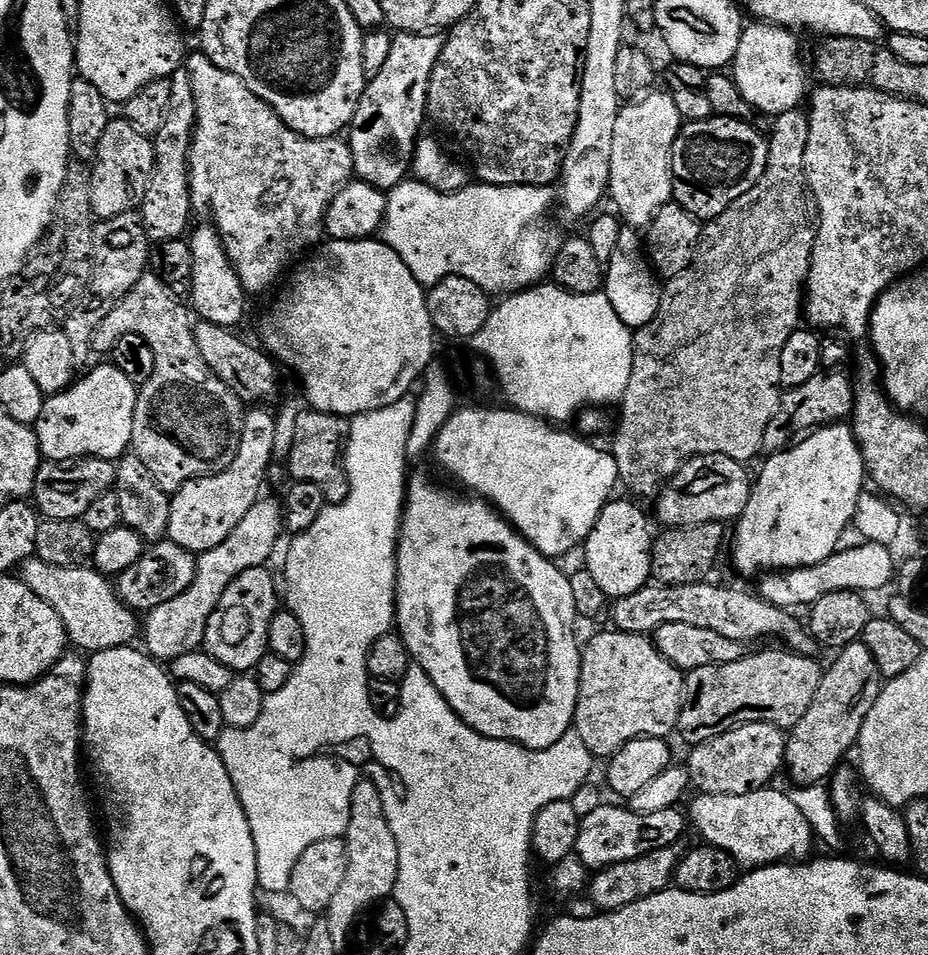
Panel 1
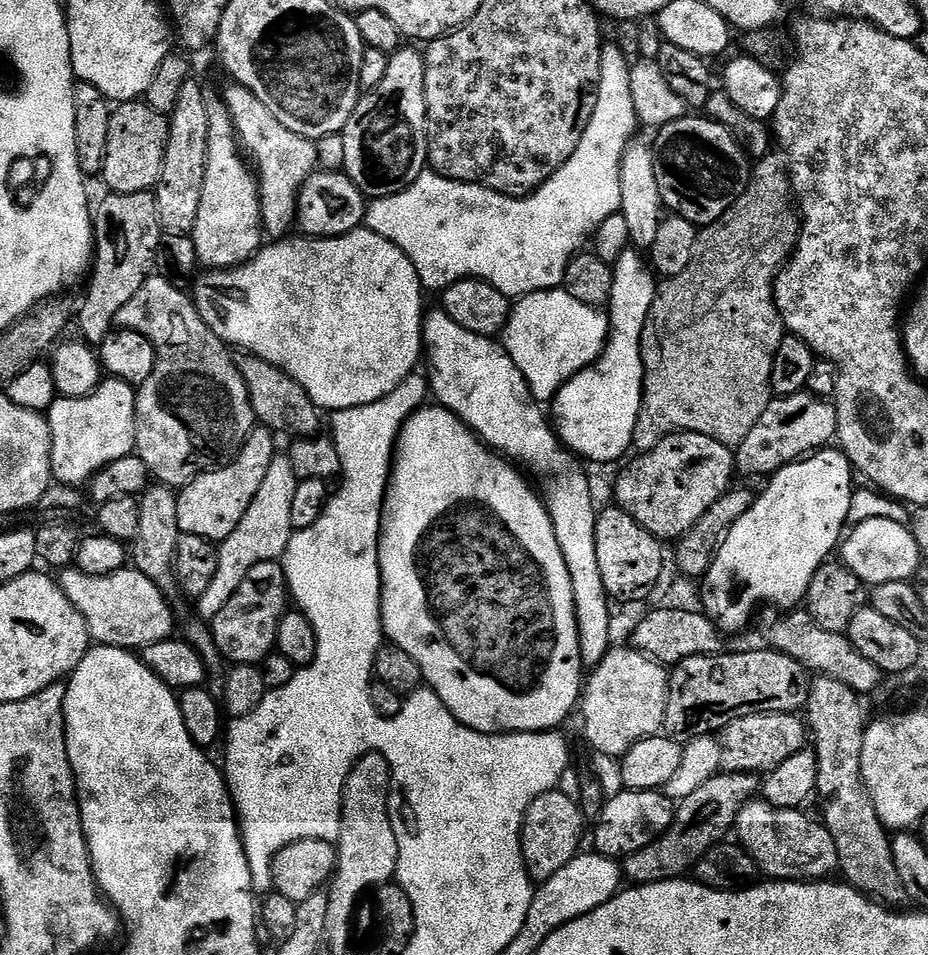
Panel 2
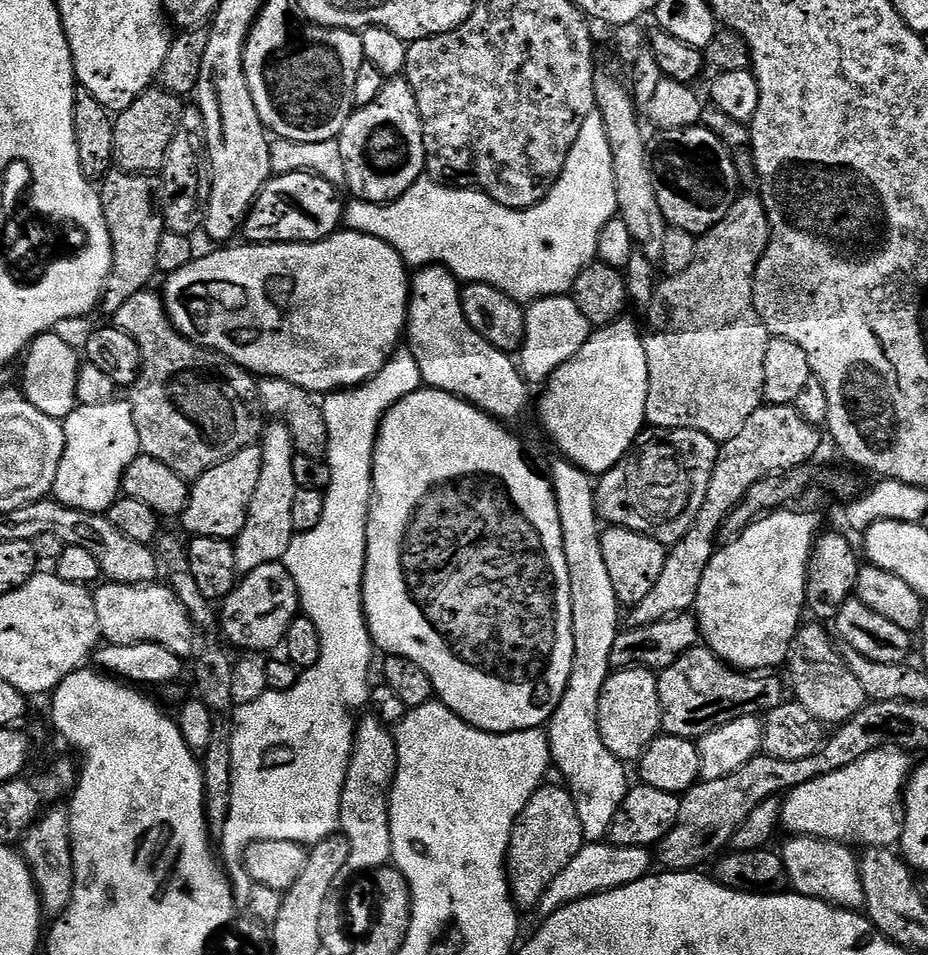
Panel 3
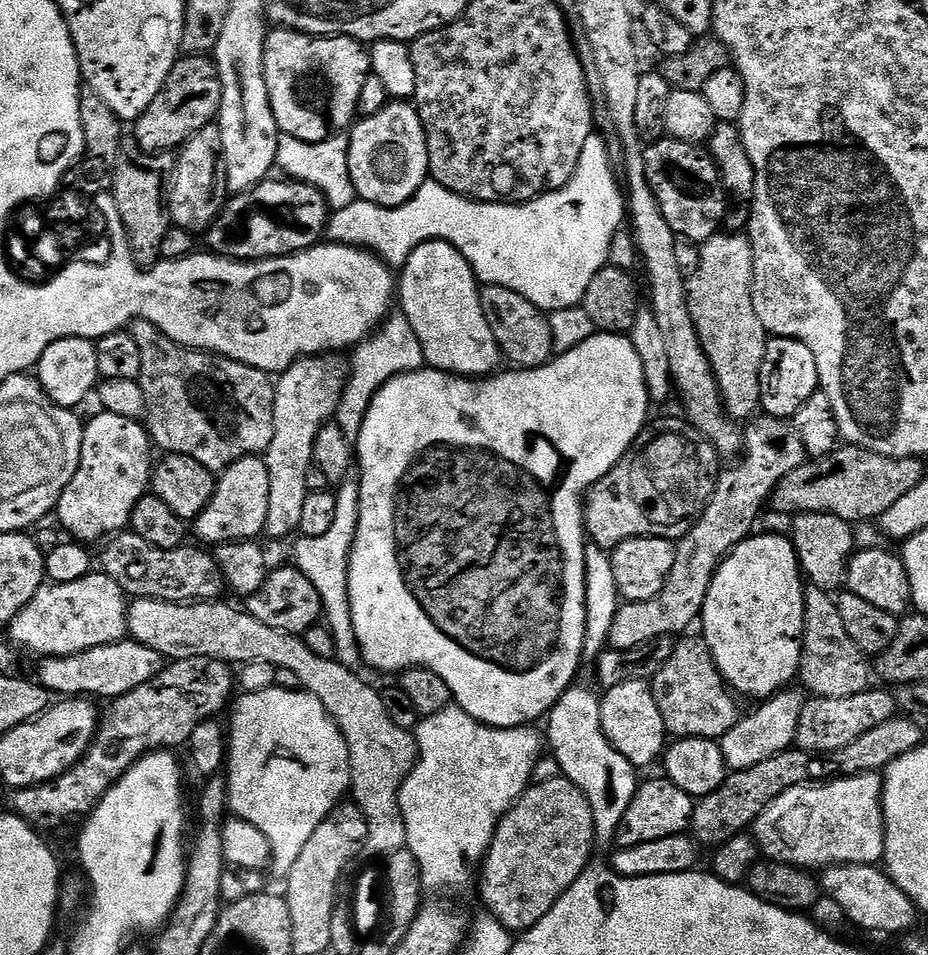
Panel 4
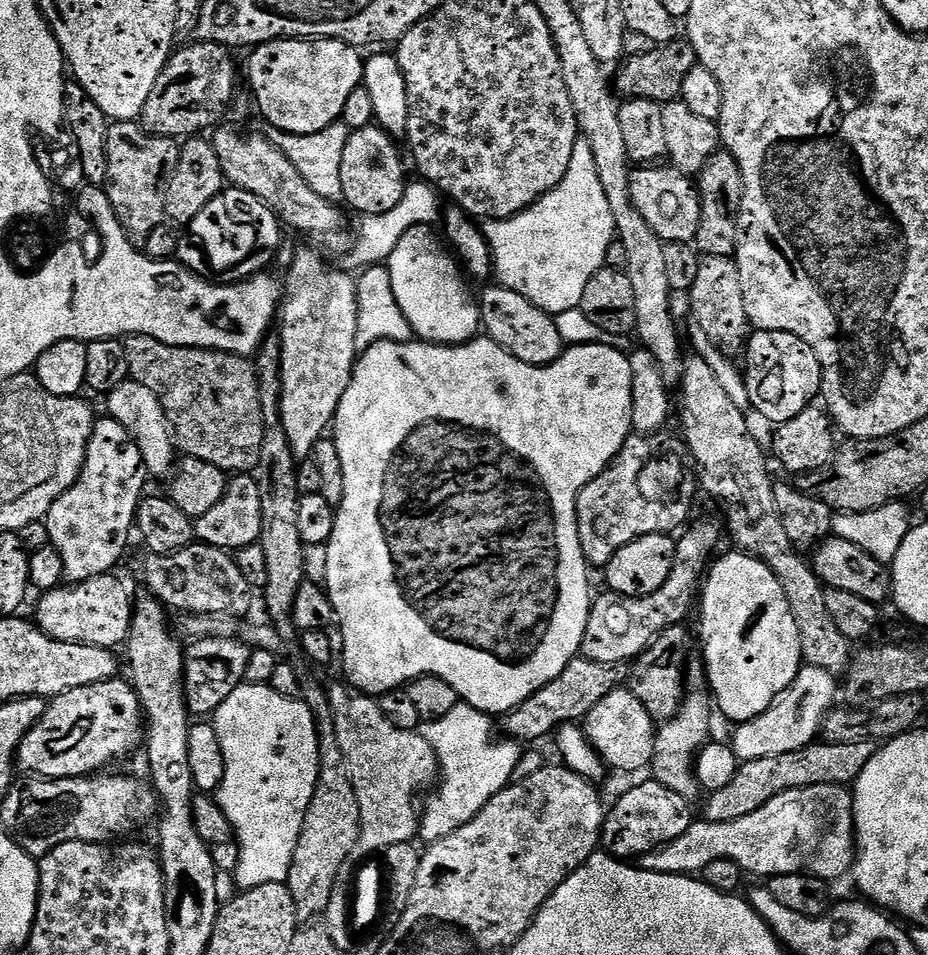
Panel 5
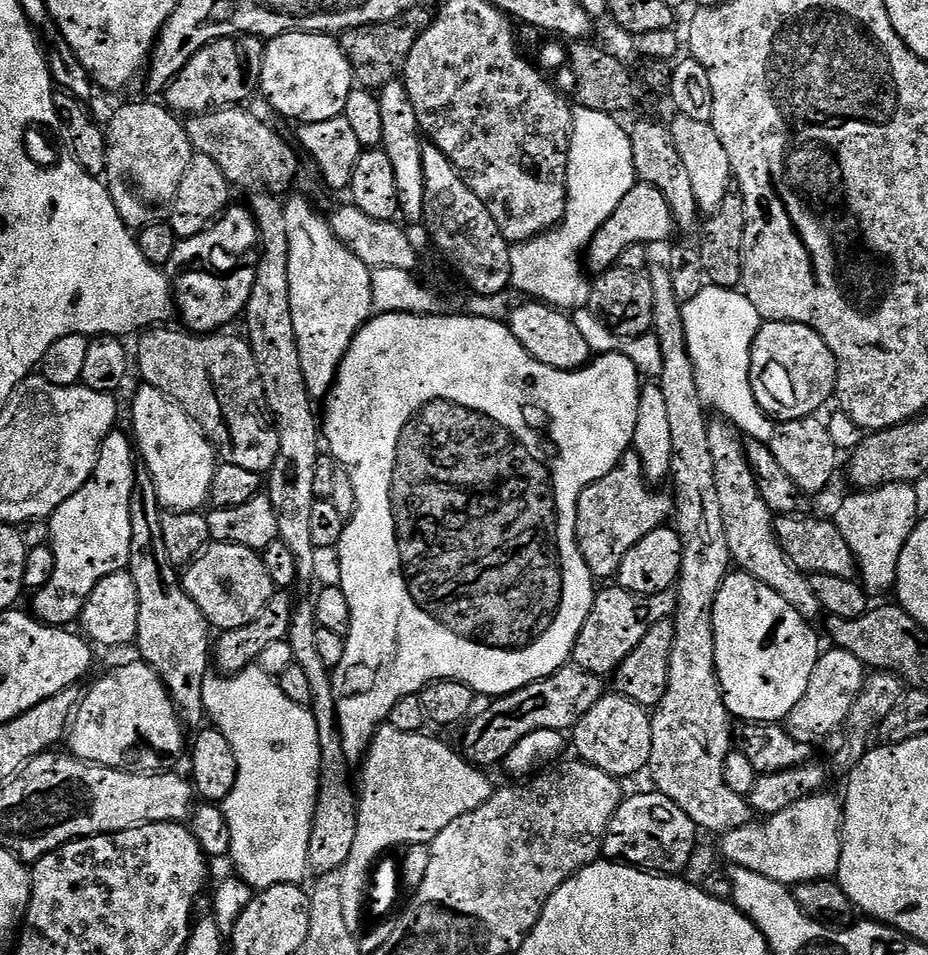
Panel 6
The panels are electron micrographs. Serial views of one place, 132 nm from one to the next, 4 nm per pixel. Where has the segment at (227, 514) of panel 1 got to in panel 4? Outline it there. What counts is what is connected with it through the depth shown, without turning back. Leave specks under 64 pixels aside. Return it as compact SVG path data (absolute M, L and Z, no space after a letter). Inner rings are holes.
M247 456L219 473L216 489L202 514L194 521L194 536L208 546L256 540L265 535L266 514L270 510L270 470L260 456Z

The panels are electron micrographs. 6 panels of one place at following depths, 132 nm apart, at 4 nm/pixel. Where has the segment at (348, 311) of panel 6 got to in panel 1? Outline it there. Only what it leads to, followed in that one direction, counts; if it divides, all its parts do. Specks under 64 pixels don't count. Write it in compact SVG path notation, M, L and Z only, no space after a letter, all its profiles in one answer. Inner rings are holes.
M261 498L256 505L230 530L230 538L214 550L199 553L196 561L196 577L190 582L190 590L178 594L171 602L162 602L162 606L152 609L142 620L143 647L149 656L157 662L171 662L177 660L182 654L190 654L197 651L204 643L206 626L210 614L218 606L222 594L226 594L226 586L251 568L265 567L280 540L280 532L285 531L284 510L279 499L267 500Z

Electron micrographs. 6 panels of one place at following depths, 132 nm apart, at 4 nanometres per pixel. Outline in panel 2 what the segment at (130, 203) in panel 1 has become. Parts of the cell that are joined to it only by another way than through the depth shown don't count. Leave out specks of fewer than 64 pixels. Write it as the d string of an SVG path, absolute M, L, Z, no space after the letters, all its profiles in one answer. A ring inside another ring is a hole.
M120 102L112 108L110 134L106 134L106 158L102 181L109 193L138 194L155 189L162 174L168 141L165 113L155 112L146 102Z

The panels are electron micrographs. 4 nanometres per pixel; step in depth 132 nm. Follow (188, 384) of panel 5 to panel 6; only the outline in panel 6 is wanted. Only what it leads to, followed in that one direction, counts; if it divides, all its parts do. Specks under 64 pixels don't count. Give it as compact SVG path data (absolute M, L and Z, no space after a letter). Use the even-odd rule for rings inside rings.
M153 326L134 344L134 364L140 367L140 380L169 396L212 442L219 459L267 474L278 458L278 434L264 407L262 382L247 339L228 334L171 332L168 326Z

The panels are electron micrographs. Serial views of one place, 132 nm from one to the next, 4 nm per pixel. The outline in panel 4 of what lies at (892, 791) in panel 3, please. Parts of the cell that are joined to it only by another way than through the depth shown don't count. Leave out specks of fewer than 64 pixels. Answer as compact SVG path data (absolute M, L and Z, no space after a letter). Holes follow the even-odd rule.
M880 772L841 776L827 782L799 784L770 801L760 811L750 832L767 859L805 870L833 868L835 864L875 864L884 858L884 781Z

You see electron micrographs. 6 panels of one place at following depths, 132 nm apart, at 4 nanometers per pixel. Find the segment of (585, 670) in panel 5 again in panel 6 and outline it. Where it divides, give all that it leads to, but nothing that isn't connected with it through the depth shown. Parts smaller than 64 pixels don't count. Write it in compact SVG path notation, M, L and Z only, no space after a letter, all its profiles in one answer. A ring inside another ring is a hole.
M565 666L554 675L527 684L508 696L495 697L485 712L477 711L467 721L468 729L458 743L458 751L468 763L481 770L492 770L495 764L497 767L508 757L510 750L514 750L522 738L526 738L526 734L534 734L534 730L567 733L575 728L576 723L605 695L604 684L601 677L575 666Z

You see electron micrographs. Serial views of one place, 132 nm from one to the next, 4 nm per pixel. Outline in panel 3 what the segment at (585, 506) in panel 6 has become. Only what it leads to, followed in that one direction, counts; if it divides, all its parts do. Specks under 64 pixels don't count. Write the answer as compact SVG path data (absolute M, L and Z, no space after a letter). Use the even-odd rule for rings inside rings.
M649 427L640 433L634 447L609 472L599 477L596 511L601 521L608 526L641 532L665 546L676 544L691 530L692 523L698 518L698 510L702 510L702 502L706 502L706 490L710 490L710 478L719 453L717 441L698 430Z

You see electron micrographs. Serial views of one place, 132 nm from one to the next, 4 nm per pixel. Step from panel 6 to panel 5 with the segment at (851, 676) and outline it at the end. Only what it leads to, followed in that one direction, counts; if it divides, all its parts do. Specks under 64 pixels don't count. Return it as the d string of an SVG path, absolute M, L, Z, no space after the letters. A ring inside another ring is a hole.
M805 663L794 682L758 718L750 718L745 724L735 725L730 747L737 761L754 758L775 758L778 754L790 754L790 750L802 750L821 735L824 720L838 704L838 682L833 673Z

